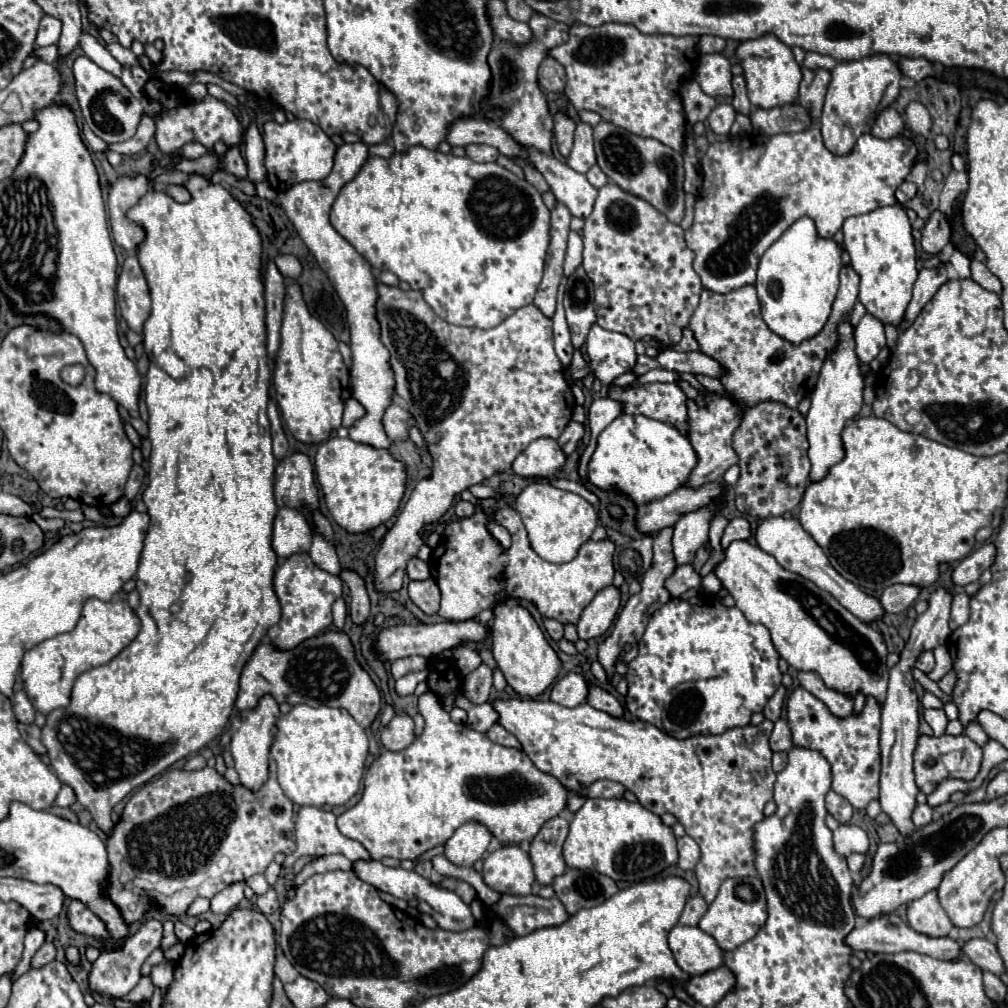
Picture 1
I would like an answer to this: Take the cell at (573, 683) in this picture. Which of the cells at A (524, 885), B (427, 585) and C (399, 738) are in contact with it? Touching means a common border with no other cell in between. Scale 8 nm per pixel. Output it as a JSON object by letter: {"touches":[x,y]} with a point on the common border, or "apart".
{"A":"apart","B":"apart","C":"apart"}

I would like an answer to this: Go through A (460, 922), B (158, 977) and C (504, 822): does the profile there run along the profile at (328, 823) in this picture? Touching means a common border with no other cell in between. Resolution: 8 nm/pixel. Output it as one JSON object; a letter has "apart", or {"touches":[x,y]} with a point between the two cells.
{"A":{"touches":[362,860]},"B":"apart","C":{"touches":[353,838]}}

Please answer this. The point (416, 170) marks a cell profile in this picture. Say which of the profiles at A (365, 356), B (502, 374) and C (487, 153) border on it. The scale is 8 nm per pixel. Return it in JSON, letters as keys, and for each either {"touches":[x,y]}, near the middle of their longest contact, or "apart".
{"A":{"touches":[339,232]},"B":{"touches":[463,325]},"C":{"touches":[478,161]}}

